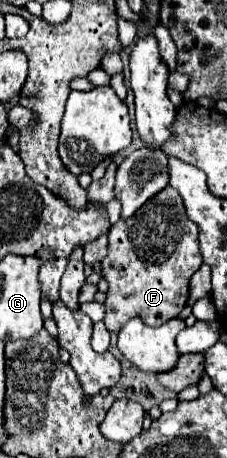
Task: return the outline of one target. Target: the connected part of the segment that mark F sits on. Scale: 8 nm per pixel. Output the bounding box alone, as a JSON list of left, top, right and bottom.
[101,186,201,332]

